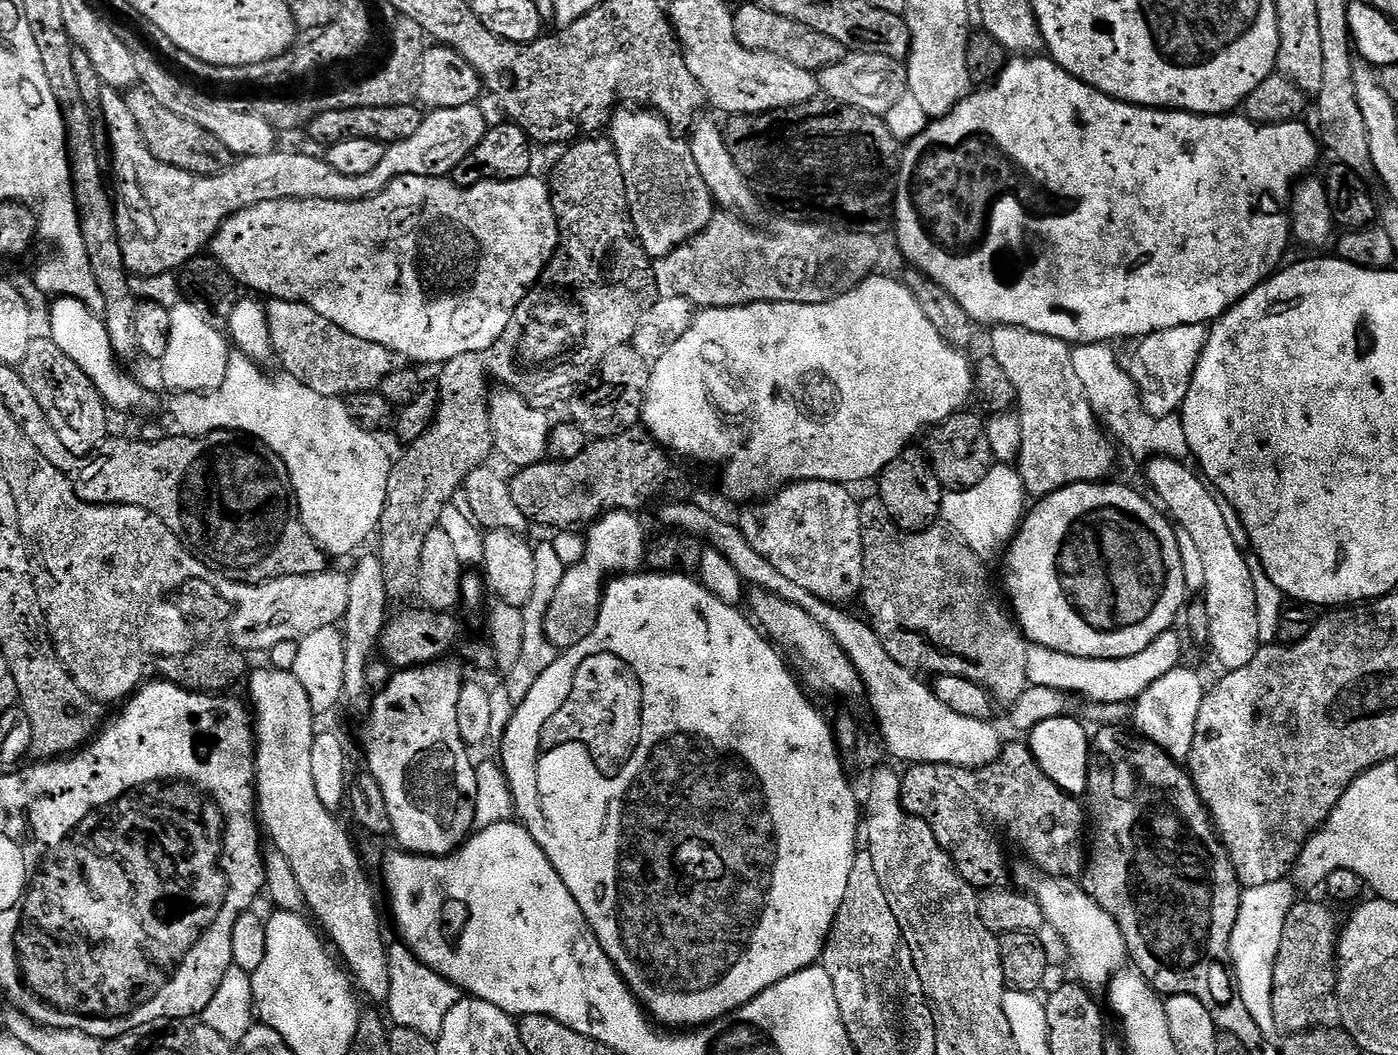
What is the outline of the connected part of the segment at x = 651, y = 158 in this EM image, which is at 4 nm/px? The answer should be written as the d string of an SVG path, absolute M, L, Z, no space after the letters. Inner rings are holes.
M651 110L636 111L640 112L628 112L625 116L617 115L611 121L610 139L616 148L618 162L622 166L628 209L632 211L632 225L636 228L636 238L649 257L655 258L670 254L678 245L687 244L693 236L700 235L709 227L713 223L714 201L698 170L698 162L694 162L689 141L673 132L663 116Z

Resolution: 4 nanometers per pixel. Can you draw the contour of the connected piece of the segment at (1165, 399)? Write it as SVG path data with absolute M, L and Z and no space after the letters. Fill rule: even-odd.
M1202 324L1174 326L1170 330L1152 332L1143 339L1138 354L1130 357L1126 368L1140 392L1142 406L1156 419L1177 415L1190 390L1198 358L1202 358L1202 350L1206 350L1208 328Z

